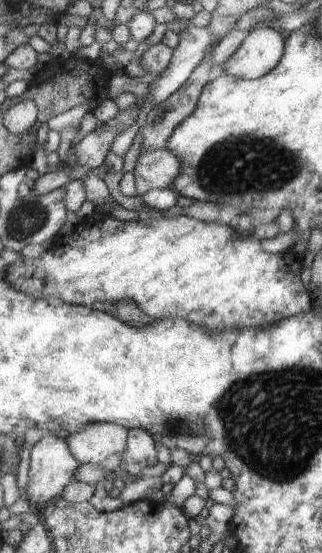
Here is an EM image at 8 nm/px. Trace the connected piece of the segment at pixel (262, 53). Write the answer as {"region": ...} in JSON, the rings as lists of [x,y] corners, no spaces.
{"region":[[[269,27],[255,28],[228,63],[224,71],[231,76],[257,80],[268,75],[286,57],[288,39]]]}

